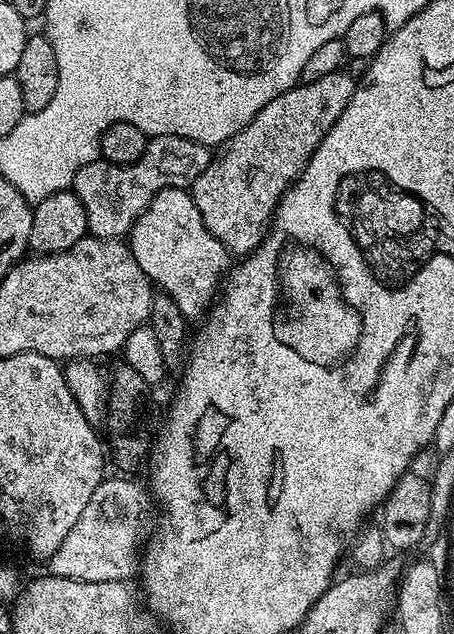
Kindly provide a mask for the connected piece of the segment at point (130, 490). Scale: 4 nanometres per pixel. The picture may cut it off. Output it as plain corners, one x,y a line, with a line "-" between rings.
134,477
110,478
103,478
102,483
96,485
92,501
80,512
68,537
60,541
60,549
50,555
49,574
76,581
116,583
129,580
129,575
139,570
140,552
156,527
156,507
149,490
130,479

